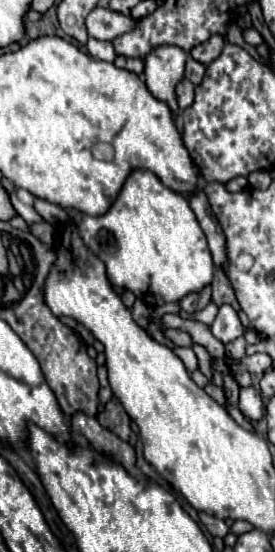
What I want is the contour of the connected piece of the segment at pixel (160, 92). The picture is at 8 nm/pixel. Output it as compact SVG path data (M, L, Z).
M176 46L156 48L146 56L144 62L144 82L154 98L166 102L174 114L174 118L180 114L178 102L176 102L176 86L184 78L184 64L188 60L188 54Z

